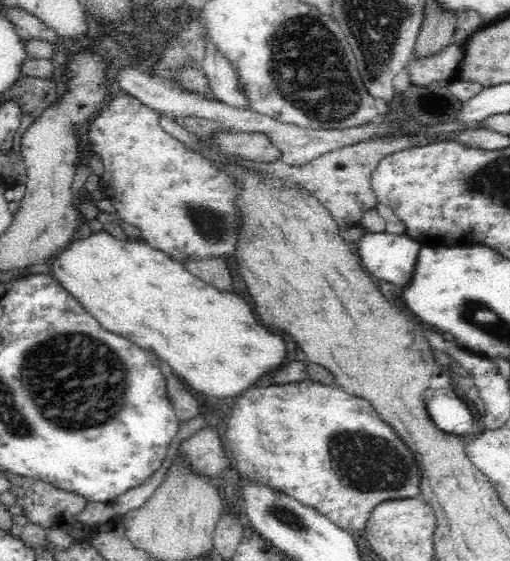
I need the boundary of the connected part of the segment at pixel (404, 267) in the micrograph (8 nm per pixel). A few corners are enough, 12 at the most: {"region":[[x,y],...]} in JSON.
{"region":[[363,231],[362,267],[403,288],[421,248],[404,233]]}

